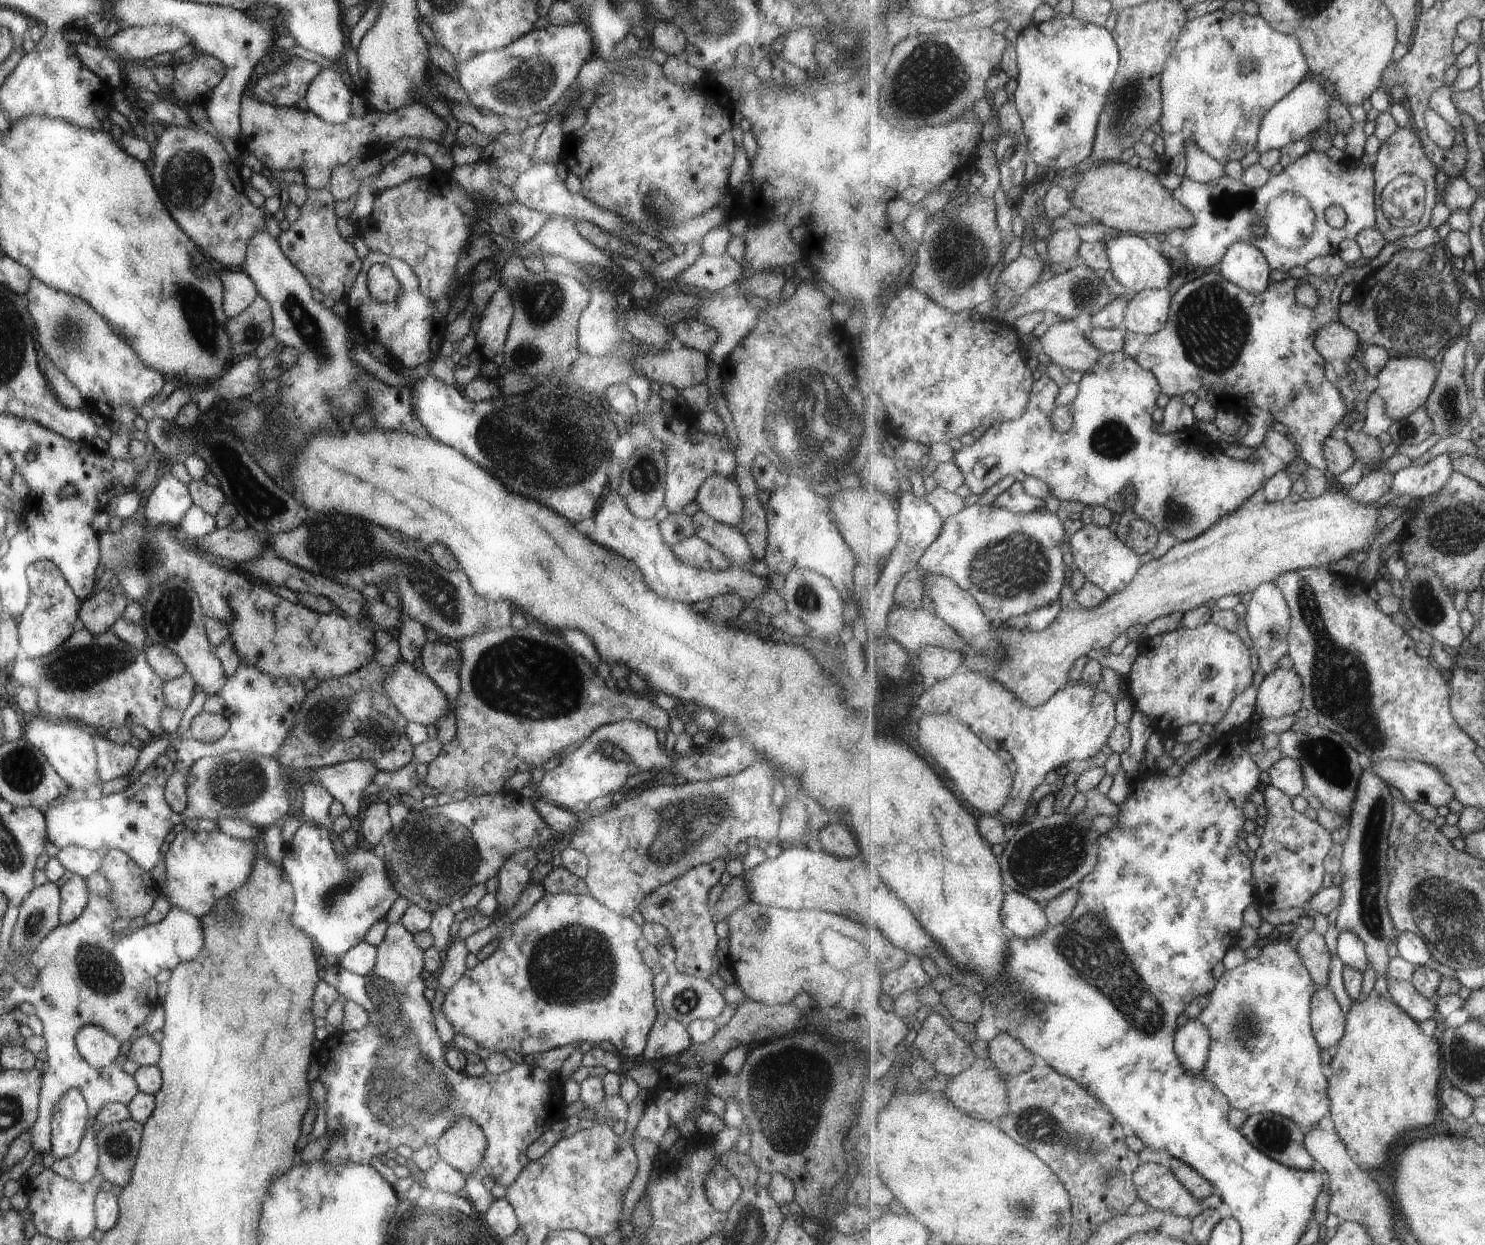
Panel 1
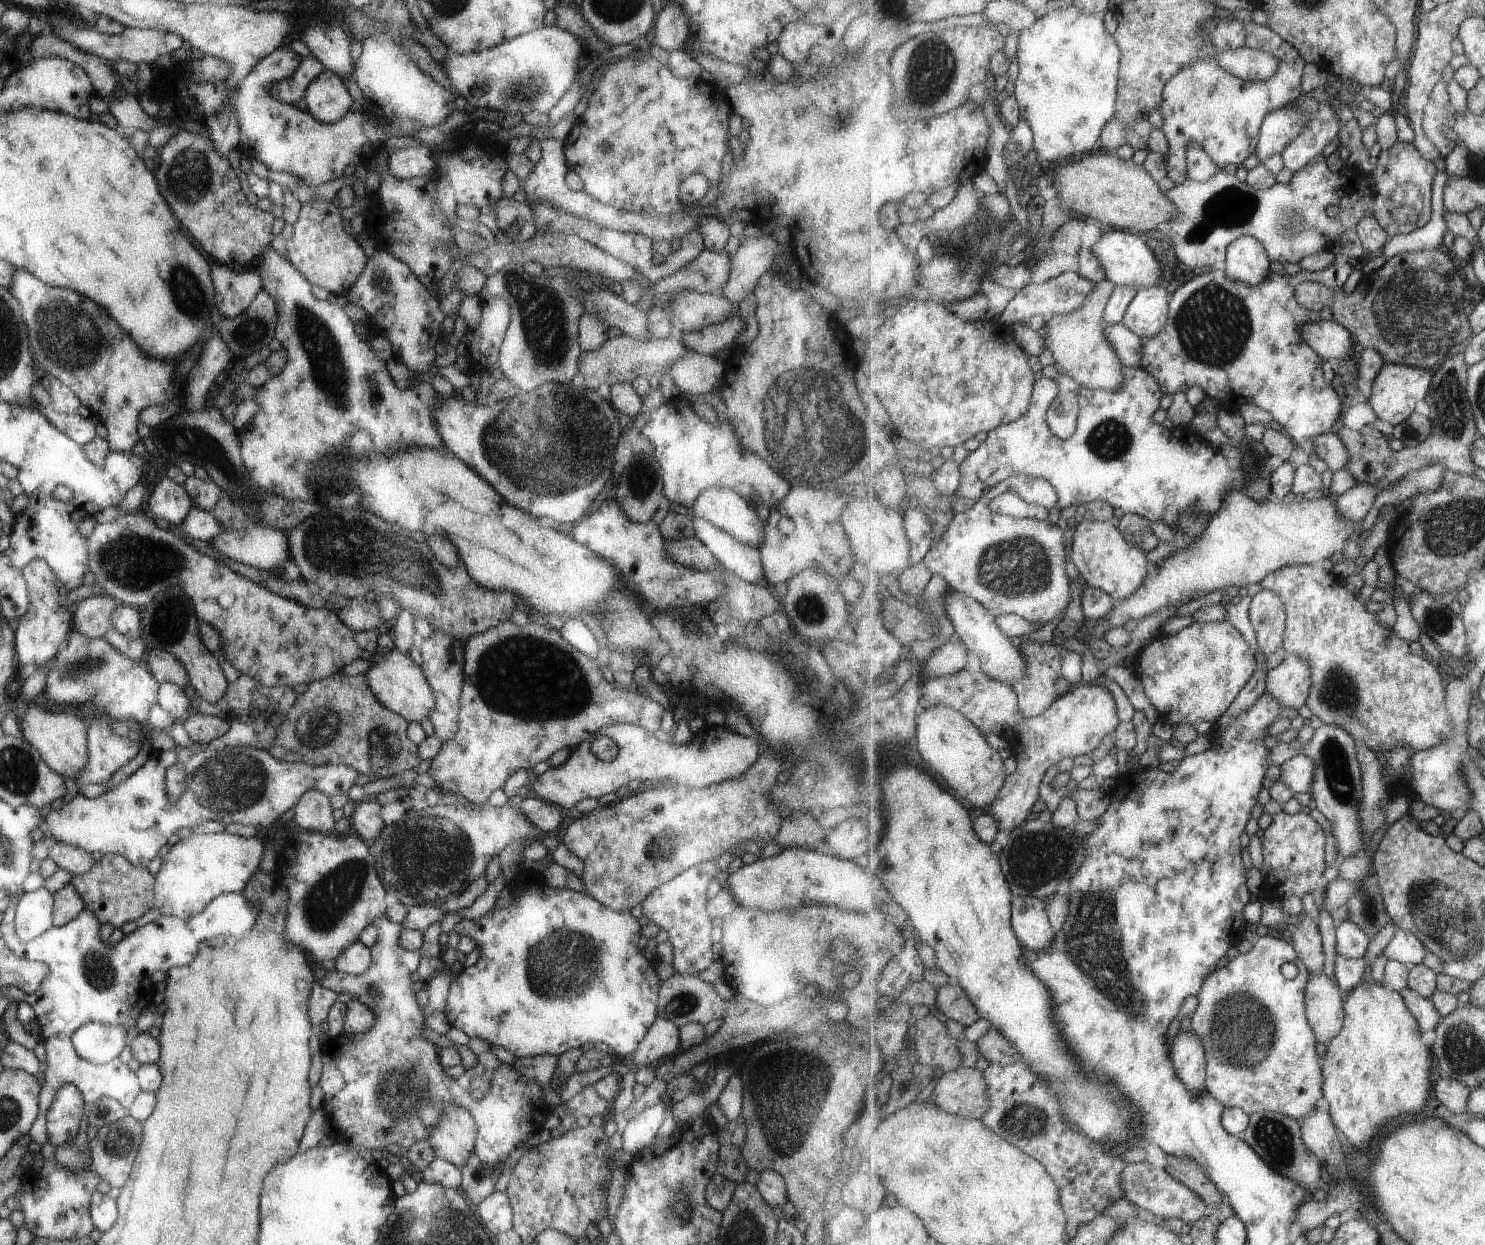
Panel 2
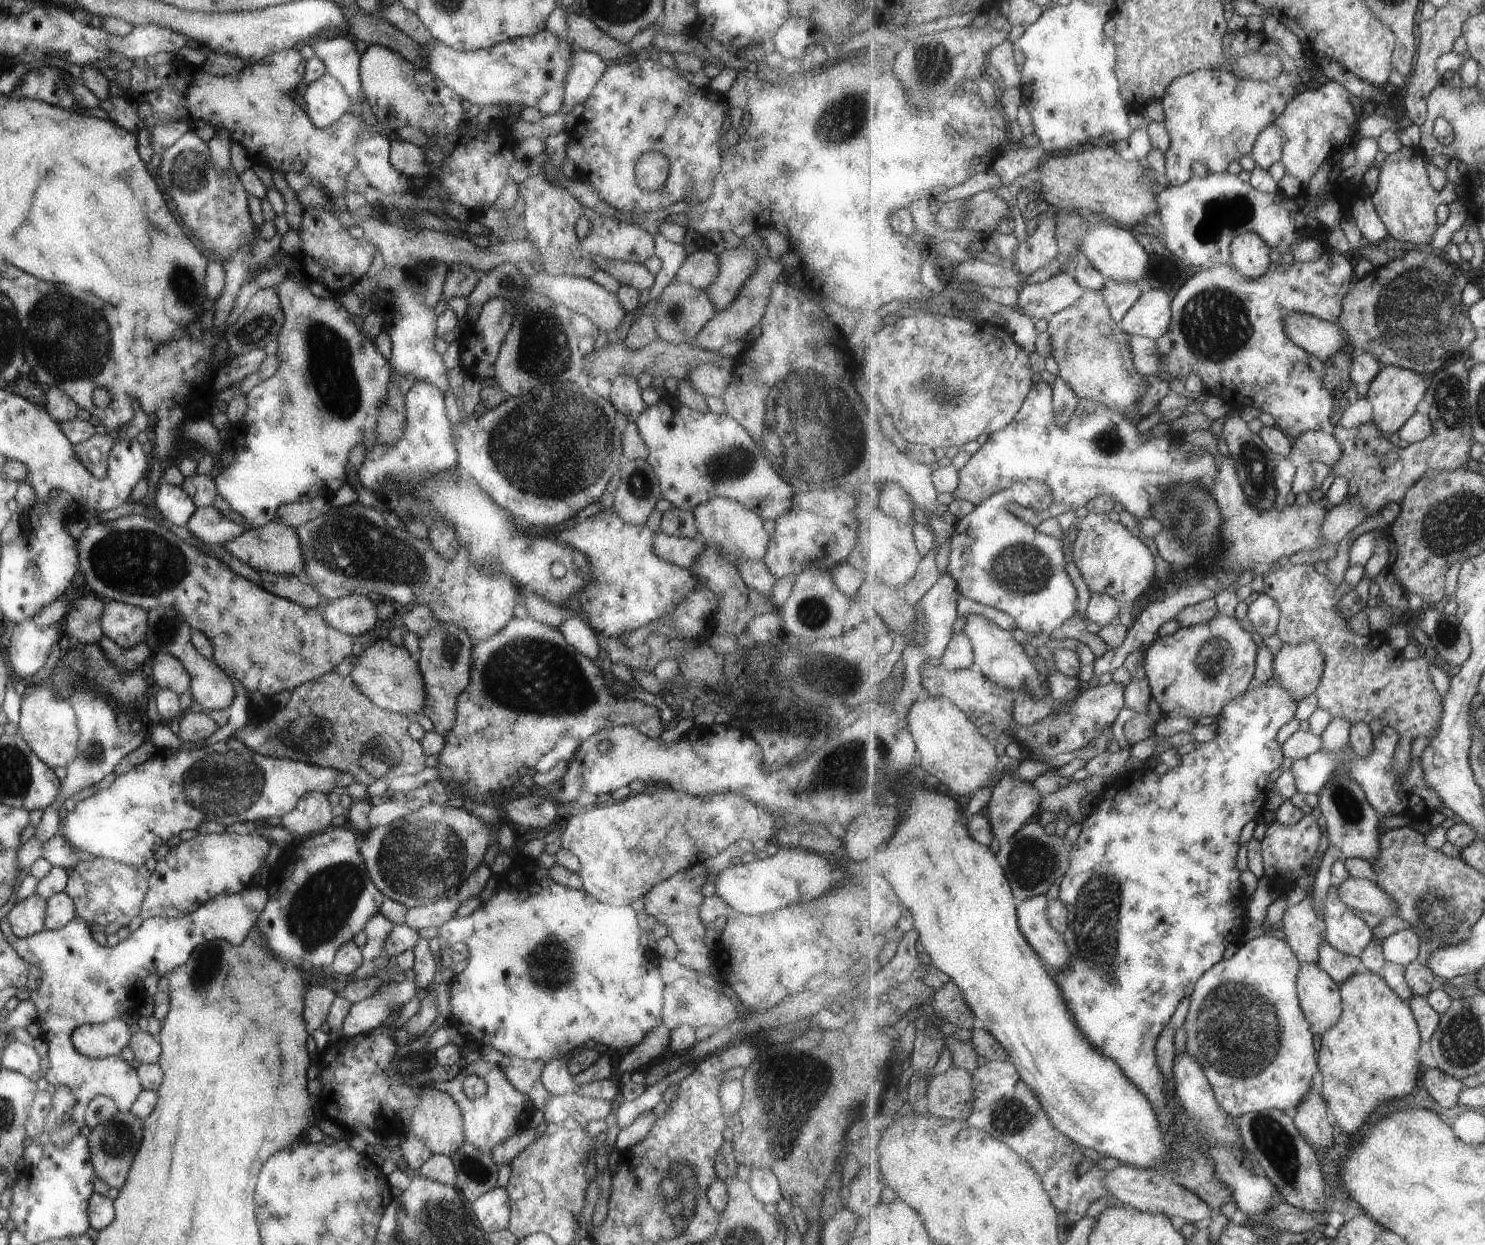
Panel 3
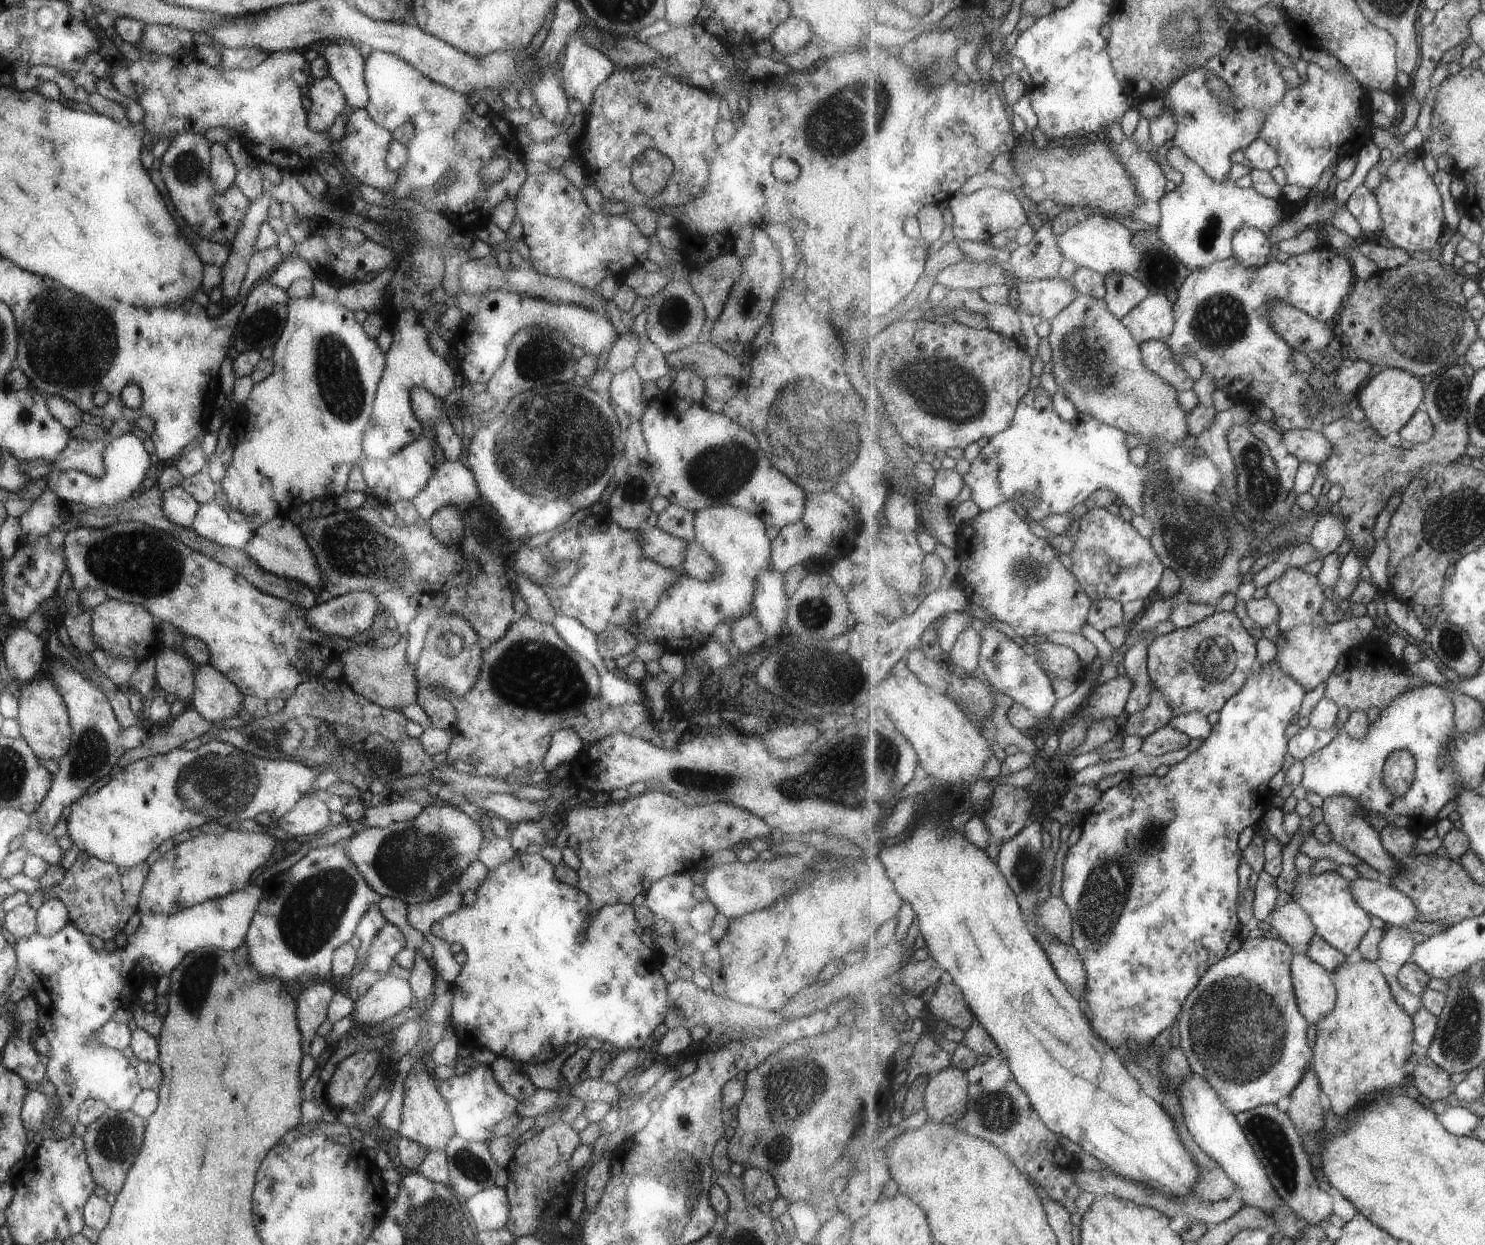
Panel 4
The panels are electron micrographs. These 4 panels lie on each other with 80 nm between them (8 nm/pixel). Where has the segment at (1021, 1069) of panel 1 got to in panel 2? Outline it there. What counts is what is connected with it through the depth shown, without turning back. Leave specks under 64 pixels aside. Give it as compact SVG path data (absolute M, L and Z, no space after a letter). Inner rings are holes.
M991 1028L977 1042L979 1053L989 1062L1001 1066L1013 1066L1023 1061L1021 1051L1003 1031Z

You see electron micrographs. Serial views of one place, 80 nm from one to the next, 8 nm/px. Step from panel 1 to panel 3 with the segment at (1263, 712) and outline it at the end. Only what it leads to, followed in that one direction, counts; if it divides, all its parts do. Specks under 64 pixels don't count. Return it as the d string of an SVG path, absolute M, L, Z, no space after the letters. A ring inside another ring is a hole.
M1317 640L1303 644L1282 644L1274 664L1274 676L1279 684L1301 702L1317 691L1325 674L1325 656Z

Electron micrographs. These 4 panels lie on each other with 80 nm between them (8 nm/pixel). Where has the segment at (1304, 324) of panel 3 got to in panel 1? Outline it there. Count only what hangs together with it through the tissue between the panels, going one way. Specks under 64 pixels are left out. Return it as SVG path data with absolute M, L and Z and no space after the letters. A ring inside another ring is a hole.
M1341 321L1327 323L1314 338L1315 346L1327 362L1342 360L1345 364L1355 360L1359 352L1359 341L1359 335Z

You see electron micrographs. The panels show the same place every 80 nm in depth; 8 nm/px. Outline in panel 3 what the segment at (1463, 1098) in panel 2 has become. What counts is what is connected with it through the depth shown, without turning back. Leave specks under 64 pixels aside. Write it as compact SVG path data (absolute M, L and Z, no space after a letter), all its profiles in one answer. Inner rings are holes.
M1437 1066L1428 1068L1421 1076L1423 1087L1441 1107L1451 1108L1459 1104L1459 1096L1466 1086L1463 1081L1446 1074Z

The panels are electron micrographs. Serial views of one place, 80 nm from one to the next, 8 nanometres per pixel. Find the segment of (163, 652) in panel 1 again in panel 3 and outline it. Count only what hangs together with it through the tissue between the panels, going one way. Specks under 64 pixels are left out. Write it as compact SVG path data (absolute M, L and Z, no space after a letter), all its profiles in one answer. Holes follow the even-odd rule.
M157 652L153 654L150 663L151 679L158 688L166 688L176 695L187 691L189 675L174 656Z

